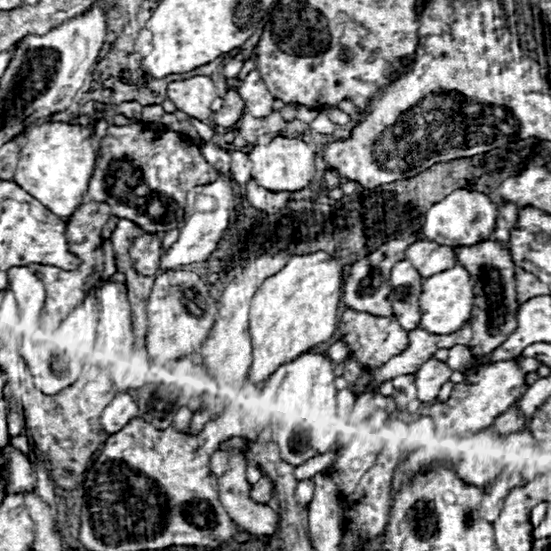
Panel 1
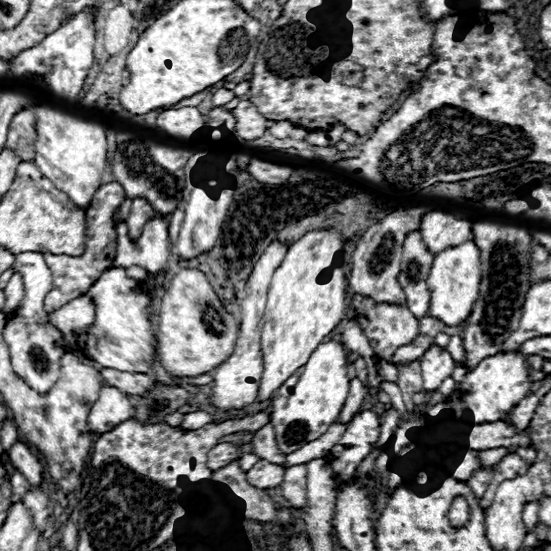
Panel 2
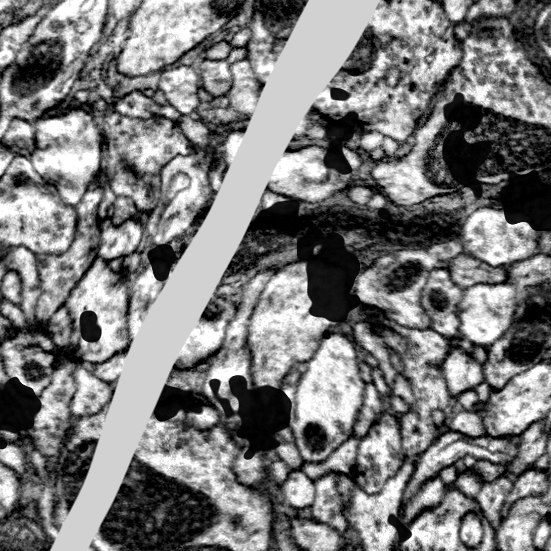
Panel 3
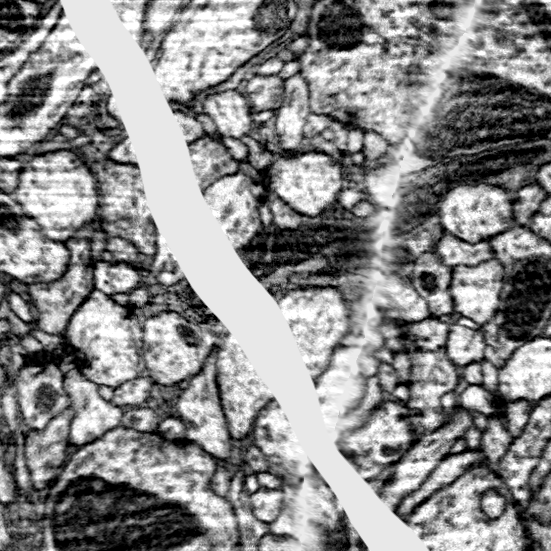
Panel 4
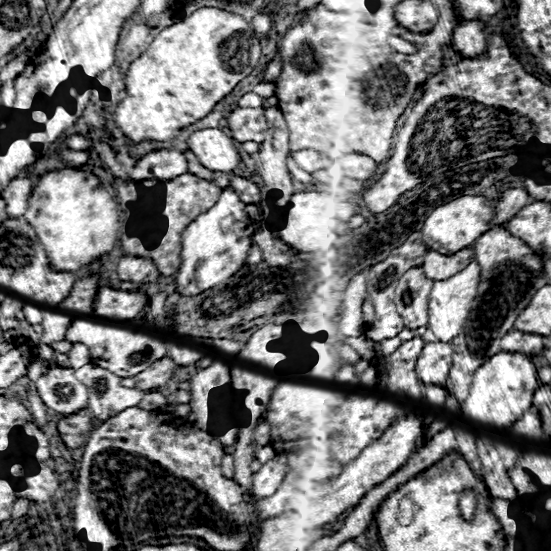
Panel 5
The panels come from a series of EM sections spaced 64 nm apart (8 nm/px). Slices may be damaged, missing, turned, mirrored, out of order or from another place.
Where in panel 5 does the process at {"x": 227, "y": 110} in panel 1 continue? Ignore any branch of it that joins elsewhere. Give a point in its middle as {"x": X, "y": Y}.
{"x": 246, "y": 125}

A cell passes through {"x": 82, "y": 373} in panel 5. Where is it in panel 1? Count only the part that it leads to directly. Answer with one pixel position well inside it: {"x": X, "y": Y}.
{"x": 119, "y": 414}

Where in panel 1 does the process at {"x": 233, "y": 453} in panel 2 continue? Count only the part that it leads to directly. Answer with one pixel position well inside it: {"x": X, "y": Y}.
{"x": 219, "y": 461}

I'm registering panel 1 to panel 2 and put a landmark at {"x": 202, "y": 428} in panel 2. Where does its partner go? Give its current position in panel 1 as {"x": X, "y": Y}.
{"x": 207, "y": 427}

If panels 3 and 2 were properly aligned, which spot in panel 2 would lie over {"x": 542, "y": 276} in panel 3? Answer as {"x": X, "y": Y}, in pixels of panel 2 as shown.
{"x": 510, "y": 235}

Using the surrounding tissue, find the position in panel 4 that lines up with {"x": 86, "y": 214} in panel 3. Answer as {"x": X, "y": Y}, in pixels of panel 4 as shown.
{"x": 77, "y": 250}

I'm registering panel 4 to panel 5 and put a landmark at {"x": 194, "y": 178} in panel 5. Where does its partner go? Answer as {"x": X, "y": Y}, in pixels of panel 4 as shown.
{"x": 211, "y": 146}

